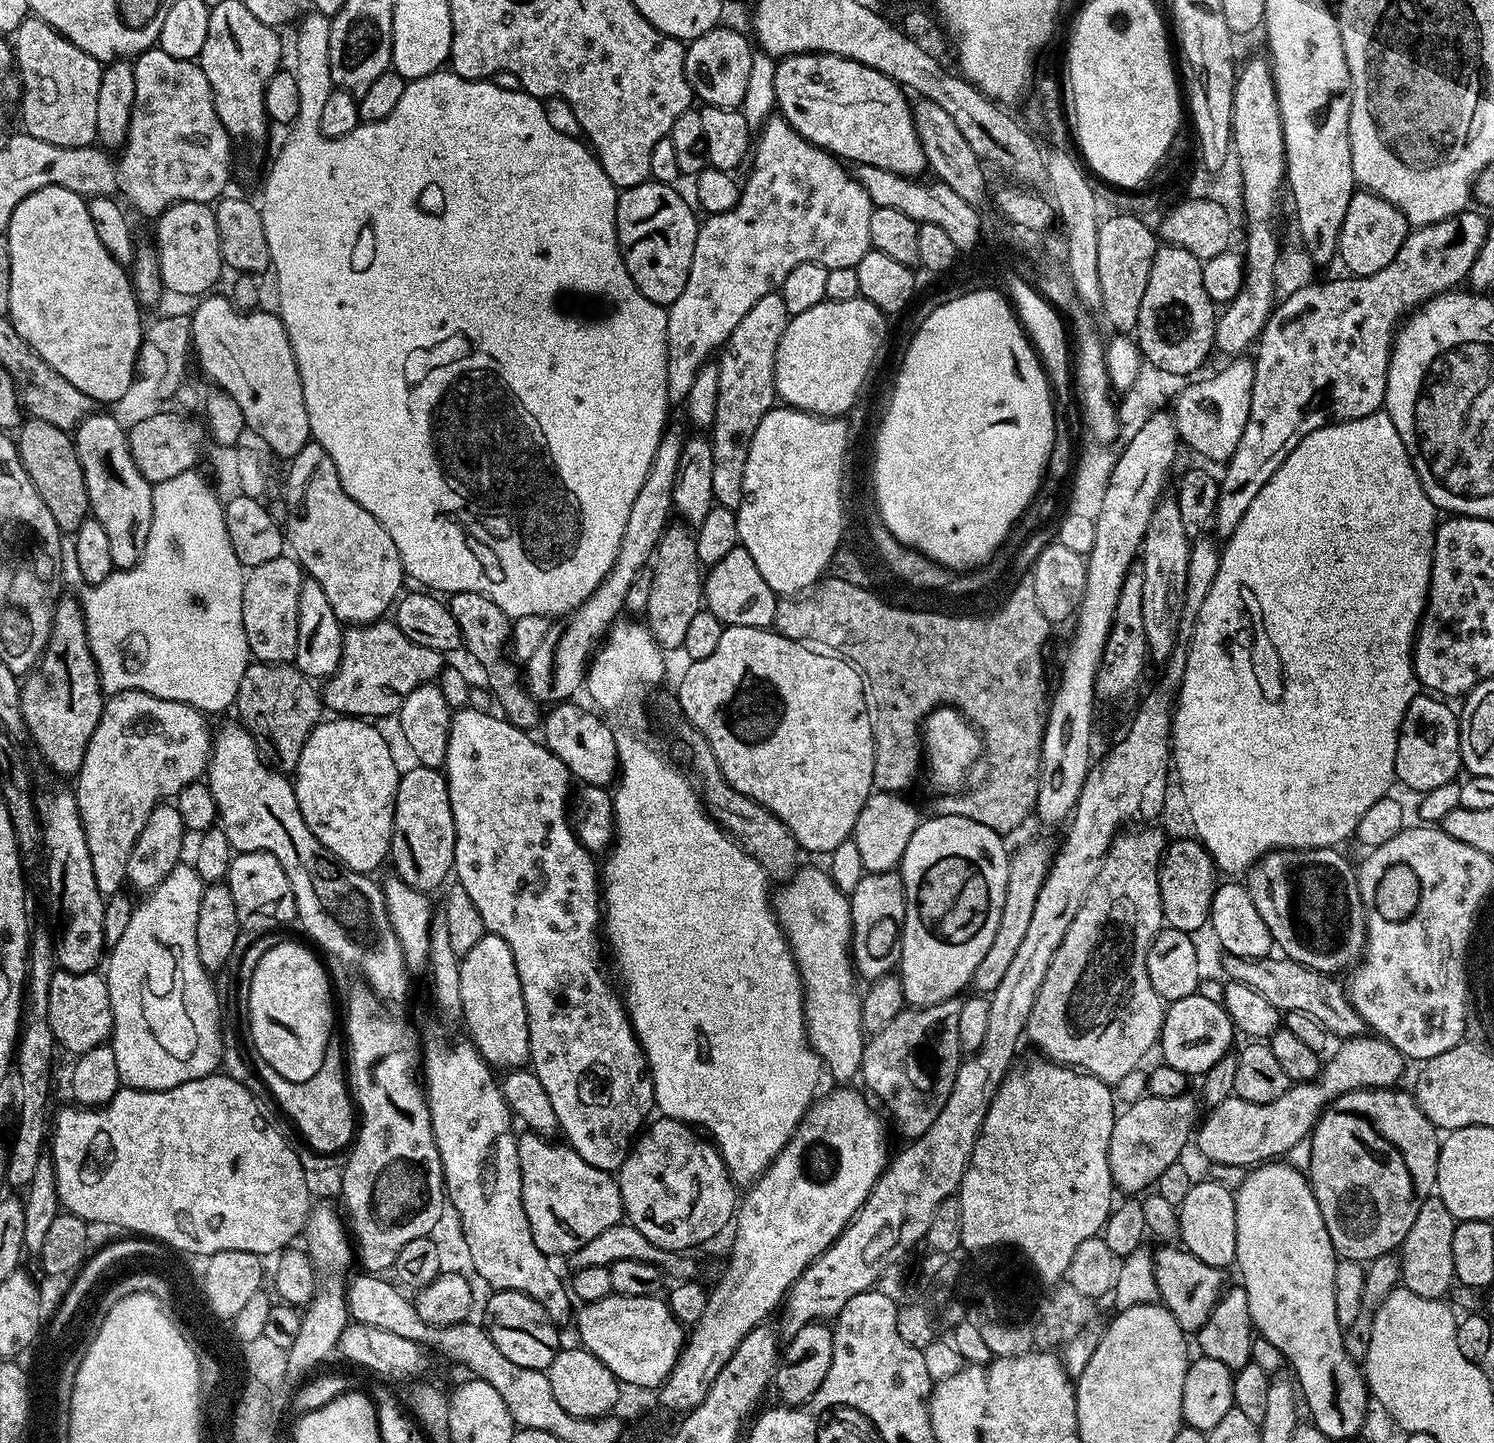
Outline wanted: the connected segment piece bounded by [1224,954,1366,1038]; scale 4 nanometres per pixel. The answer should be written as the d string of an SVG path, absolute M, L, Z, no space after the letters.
M1269 954L1259 960L1225 955L1224 975L1229 981L1237 980L1250 986L1250 990L1258 990L1258 994L1262 994L1262 998L1266 998L1266 1002L1270 1002L1270 1006L1279 1008L1281 1013L1310 1014L1310 1018L1314 1018L1333 1037L1347 1038L1365 1035L1364 1020L1348 1000L1348 993L1341 981L1339 984L1336 981L1339 979L1333 978L1331 975L1307 968L1305 964L1281 958L1276 954Z

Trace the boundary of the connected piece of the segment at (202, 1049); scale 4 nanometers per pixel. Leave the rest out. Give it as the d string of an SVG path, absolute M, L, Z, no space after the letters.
M181 862L177 864L174 870L170 870L170 874L166 874L166 878L162 878L162 882L153 892L147 893L141 899L144 900L141 904L139 901L133 907L130 923L127 924L125 932L122 933L122 939L107 953L106 968L108 964L108 972L106 971L106 979L110 990L110 1006L112 1007L110 1045L114 1052L115 1061L118 1064L121 1085L129 1088L141 1088L147 1092L157 1092L174 1086L182 1086L182 1082L190 1082L203 1076L213 1075L221 1067L224 1043L220 1037L222 1019L220 1020L220 1000L216 997L218 988L214 983L213 977L202 966L202 962L198 962L198 942L196 941L198 906L202 906L202 894L205 887L206 881L196 873L195 867L191 863Z

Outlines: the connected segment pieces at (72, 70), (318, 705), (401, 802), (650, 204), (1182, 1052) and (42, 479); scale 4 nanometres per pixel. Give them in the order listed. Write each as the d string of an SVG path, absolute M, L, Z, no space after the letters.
M29 15L28 19L22 22L22 26L18 26L10 43L16 57L16 70L22 89L18 116L24 119L23 131L29 132L34 138L42 138L42 142L54 142L54 146L86 148L95 145L98 130L98 82L102 82L100 61L90 58L86 50L78 50L74 42L58 34L58 30L54 30L34 15Z
M249 663L246 674L242 674L242 682L238 682L238 694L234 705L239 723L252 736L252 741L266 757L271 767L285 773L292 774L296 771L296 763L302 754L302 746L306 746L306 738L321 723L322 696L317 685L302 675L292 664L262 664Z
M412 766L409 772L401 775L396 791L390 849L390 864L396 867L395 875L414 890L432 894L447 876L449 879L453 871L455 845L456 831L454 814L450 810L448 777L439 768Z
M645 182L633 188L623 189L616 198L616 237L626 270L630 278L634 278L634 286L638 286L638 290L646 294L650 302L665 306L674 303L686 286L686 278L690 278L690 262L694 258L698 227L698 219L696 220L695 214L692 213L693 205L688 205L676 190L670 184Z
M1198 995L1187 996L1186 998L1178 998L1171 1001L1167 1005L1164 1014L1164 1025L1160 1031L1160 1039L1158 1041L1158 1052L1161 1052L1163 1063L1168 1064L1174 1070L1182 1070L1190 1078L1203 1077L1216 1065L1222 1057L1229 1055L1232 1044L1232 1036L1234 1037L1234 1029L1232 1020L1226 1014L1223 1003L1210 1002L1207 998Z
M29 417L16 434L19 457L22 458L39 497L46 504L50 516L59 526L61 533L74 534L89 515L89 494L86 493L85 474L78 462L73 437L50 422Z

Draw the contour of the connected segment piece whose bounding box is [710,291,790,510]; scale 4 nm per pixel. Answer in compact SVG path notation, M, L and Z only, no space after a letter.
M779 291L766 294L766 298L754 302L750 314L734 326L734 334L724 343L718 353L718 414L714 418L710 429L710 439L714 450L714 490L713 501L719 507L740 507L744 491L742 490L742 478L746 474L746 454L750 454L750 442L754 442L754 430L758 430L758 422L777 403L776 394L776 355L778 354L778 342L786 330L789 322L789 314L786 310L786 302L782 302Z

